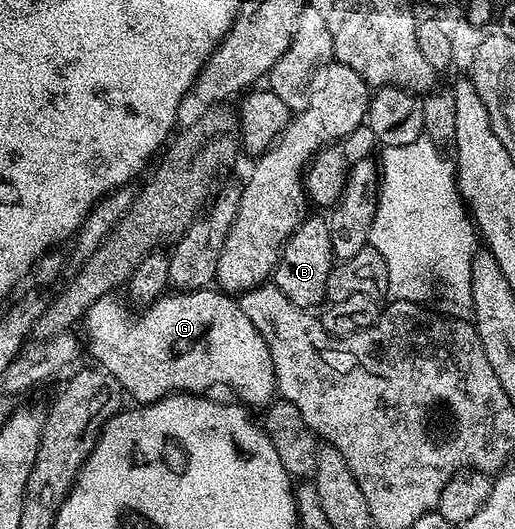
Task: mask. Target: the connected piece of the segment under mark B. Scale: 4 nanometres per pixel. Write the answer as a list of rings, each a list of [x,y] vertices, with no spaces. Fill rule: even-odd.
[[[307,216],[281,249],[281,258],[273,269],[271,282],[279,288],[279,292],[283,292],[283,296],[287,296],[287,300],[291,300],[291,304],[302,308],[317,308],[326,301],[327,276],[334,265],[328,221],[324,217]]]

